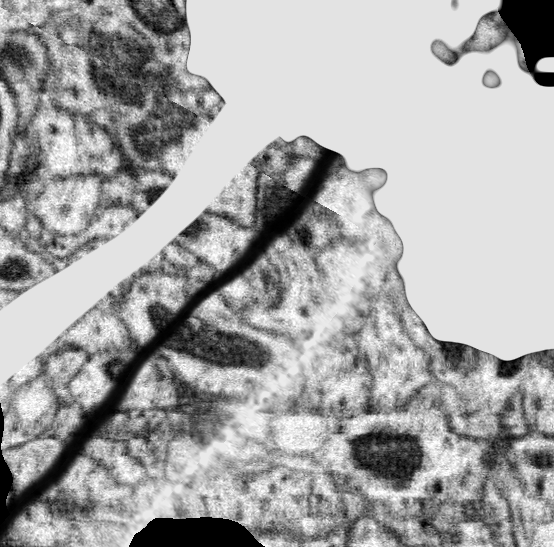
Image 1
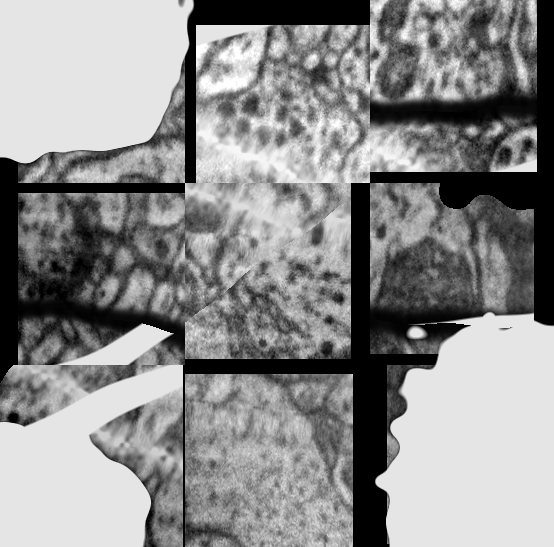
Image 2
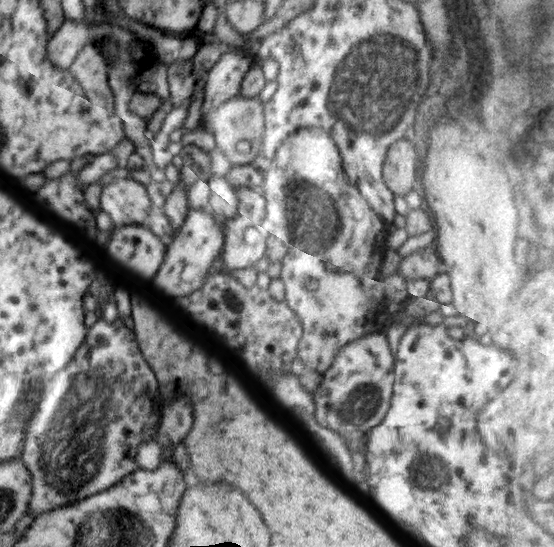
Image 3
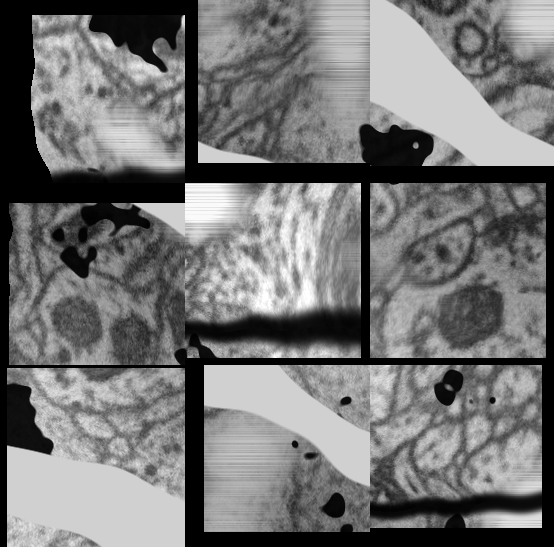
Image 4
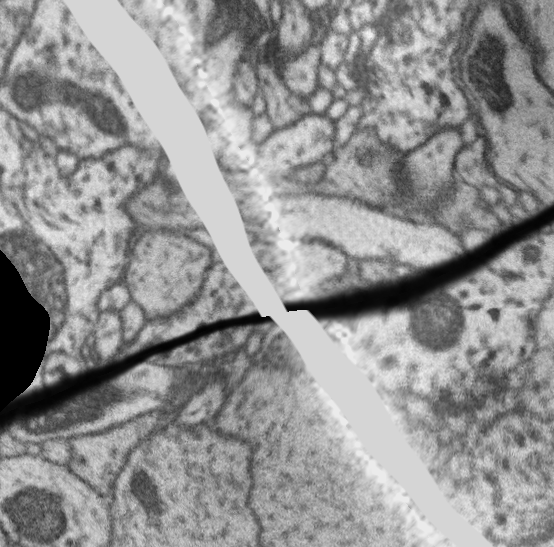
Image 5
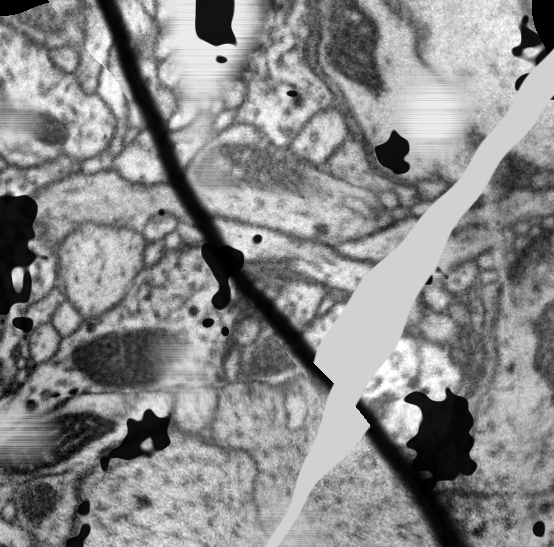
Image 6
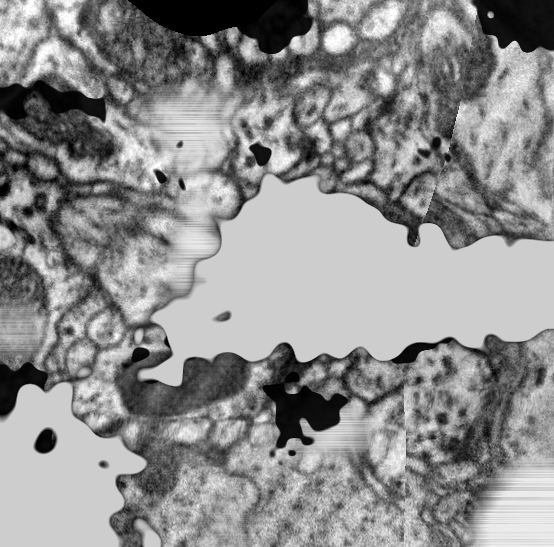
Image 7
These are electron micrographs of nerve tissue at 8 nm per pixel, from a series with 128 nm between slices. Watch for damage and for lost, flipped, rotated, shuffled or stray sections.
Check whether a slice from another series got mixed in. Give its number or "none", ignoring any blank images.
1

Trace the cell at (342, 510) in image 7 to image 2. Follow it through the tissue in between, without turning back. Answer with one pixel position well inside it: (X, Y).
(250, 464)

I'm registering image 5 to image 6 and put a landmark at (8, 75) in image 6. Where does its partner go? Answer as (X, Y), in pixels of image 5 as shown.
(78, 63)

